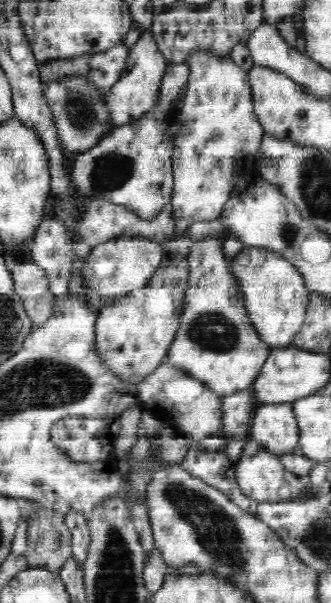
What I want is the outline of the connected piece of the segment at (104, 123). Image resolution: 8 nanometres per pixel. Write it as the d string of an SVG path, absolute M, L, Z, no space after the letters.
M70 75L60 77L55 82L56 84L48 84L43 88L44 97L53 113L60 149L67 159L72 160L99 144L100 140L110 134L110 130L114 130L114 125L111 124L107 98L86 77Z

